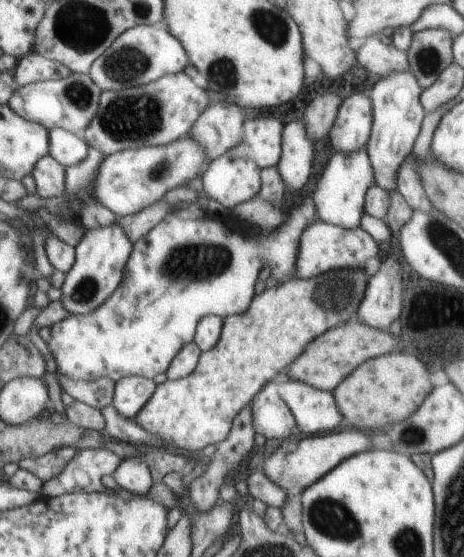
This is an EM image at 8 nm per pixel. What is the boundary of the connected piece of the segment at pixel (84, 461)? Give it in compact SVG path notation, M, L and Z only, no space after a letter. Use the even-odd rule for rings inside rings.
M106 447L80 450L76 459L68 462L60 475L43 483L40 496L56 498L75 492L101 491L102 476L114 474L120 463L122 457Z

